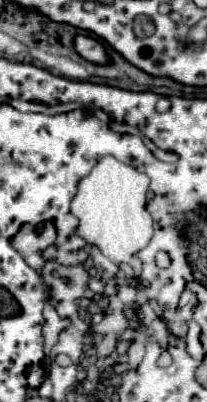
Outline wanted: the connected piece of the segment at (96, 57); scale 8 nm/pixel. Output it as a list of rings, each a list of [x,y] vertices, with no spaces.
[[[76,35],[74,39],[74,49],[80,57],[84,57],[86,61],[94,63],[94,65],[108,65],[110,63],[110,55],[106,53],[104,45],[88,35]]]

